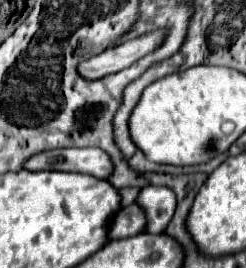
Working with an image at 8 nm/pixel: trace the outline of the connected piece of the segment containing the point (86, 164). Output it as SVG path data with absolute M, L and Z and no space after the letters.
M54 148L30 156L24 162L24 170L56 170L56 172L80 172L94 178L106 178L112 174L110 156L100 148Z

